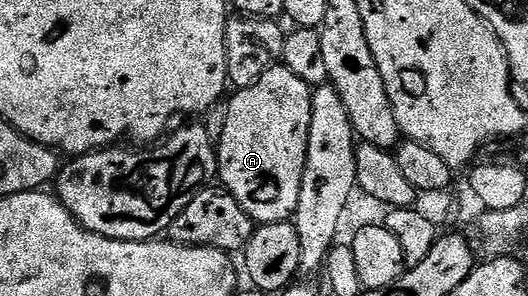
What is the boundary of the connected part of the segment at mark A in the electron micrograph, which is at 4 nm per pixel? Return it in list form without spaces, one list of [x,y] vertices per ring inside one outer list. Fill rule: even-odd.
[[[281,62],[275,64],[253,86],[240,88],[232,100],[226,101],[227,117],[225,134],[217,142],[219,171],[217,180],[237,202],[256,225],[281,224],[290,221],[297,210],[301,198],[301,178],[305,174],[305,158],[309,146],[309,122],[311,121],[312,85],[301,82],[293,70]]]

